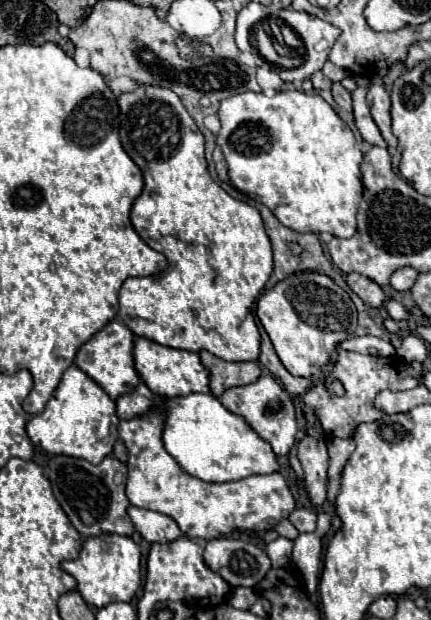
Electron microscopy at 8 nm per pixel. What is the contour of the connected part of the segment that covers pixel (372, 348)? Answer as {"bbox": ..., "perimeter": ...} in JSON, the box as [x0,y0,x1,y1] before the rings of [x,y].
{"bbox":[341,336,395,356],"perimeter":[[[351,336],[347,340],[341,342],[341,348],[345,350],[353,350],[359,354],[371,354],[371,356],[393,356],[395,348],[375,336]]]}

